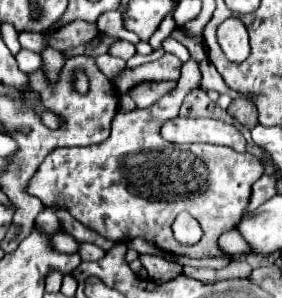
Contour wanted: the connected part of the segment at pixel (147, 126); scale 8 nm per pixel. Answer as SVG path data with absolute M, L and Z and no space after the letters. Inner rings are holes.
M193 57L183 65L181 77L177 81L177 89L163 95L155 105L145 109L135 109L129 113L117 113L111 123L111 135L107 141L91 147L71 147L71 149L55 149L47 155L41 163L39 171L33 175L27 191L37 195L43 205L59 205L69 209L69 213L83 223L85 227L93 229L95 233L103 235L113 243L127 243L137 237L149 241L151 245L169 251L169 253L185 253L189 257L203 257L203 255L221 255L217 247L217 237L223 231L233 229L241 217L245 215L245 207L249 203L251 185L263 175L261 159L249 153L237 153L229 147L219 145L177 145L169 143L161 137L161 125L178 116L181 103L185 95L201 85L201 71L199 61ZM187 211L195 217L203 229L203 237L197 245L181 245L171 231L175 217Z

